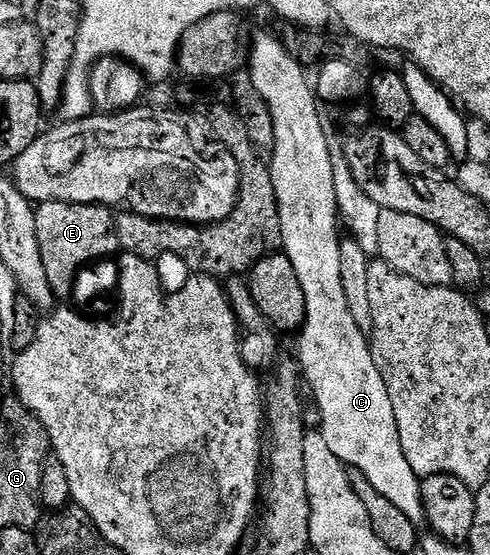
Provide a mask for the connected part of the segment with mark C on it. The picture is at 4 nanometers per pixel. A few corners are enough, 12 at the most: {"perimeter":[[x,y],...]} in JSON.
{"perimeter":[[249,44],[277,133],[297,359],[329,450],[417,526],[420,478],[341,286],[332,141],[308,69]]}

